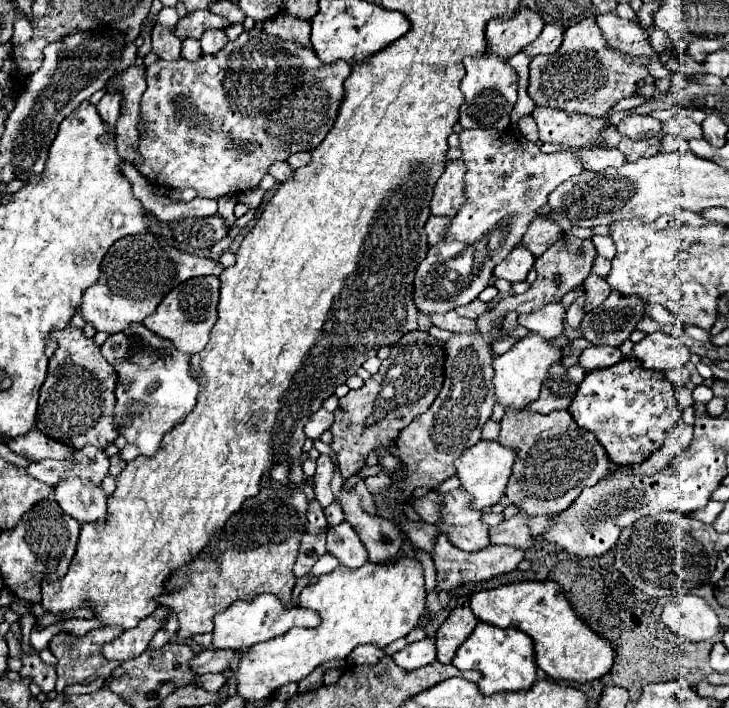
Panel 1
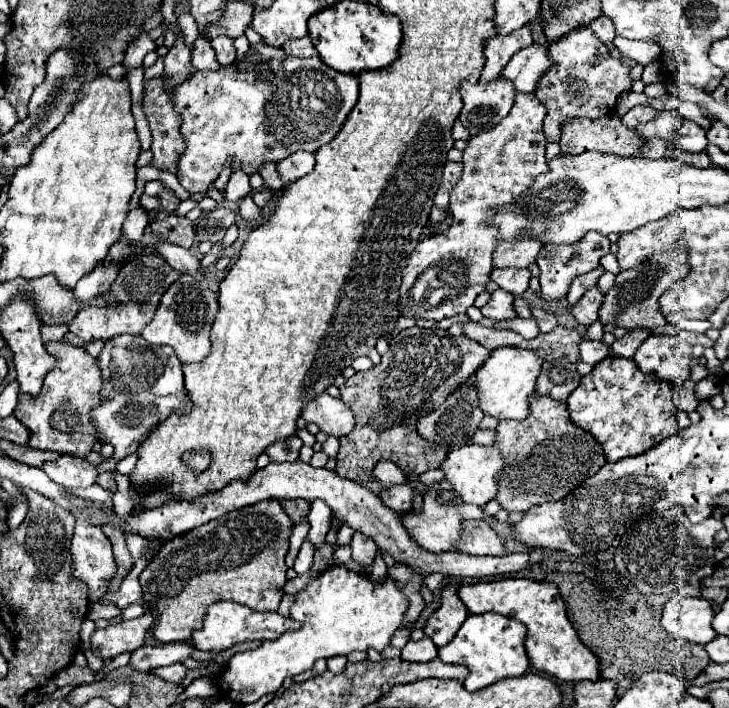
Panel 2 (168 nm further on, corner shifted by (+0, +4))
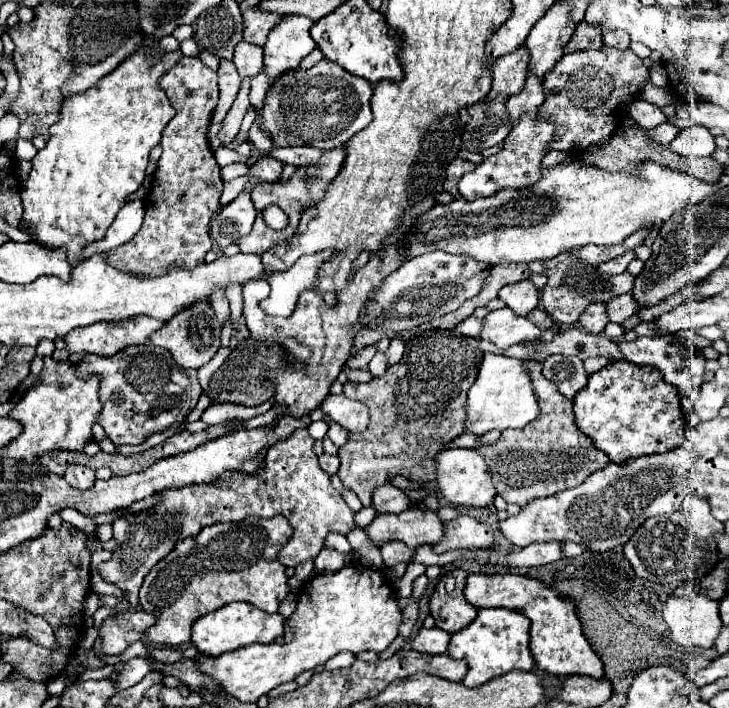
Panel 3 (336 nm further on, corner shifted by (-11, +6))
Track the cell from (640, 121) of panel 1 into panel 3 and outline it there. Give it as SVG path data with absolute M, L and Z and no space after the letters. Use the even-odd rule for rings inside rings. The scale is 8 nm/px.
M645 100L633 102L631 108L629 108L629 114L631 114L631 118L633 118L641 128L645 128L645 130L651 130L651 128L655 128L655 126L667 122L667 118L665 118L665 114L661 112L661 108L657 108L657 106L651 104L651 102L645 102Z

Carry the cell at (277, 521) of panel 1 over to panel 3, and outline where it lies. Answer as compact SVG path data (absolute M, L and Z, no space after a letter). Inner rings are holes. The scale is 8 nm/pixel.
M283 516L271 520L245 518L245 522L221 522L201 530L195 538L185 538L147 574L139 604L145 612L157 616L157 622L145 632L153 644L179 646L189 642L193 622L229 602L243 600L265 612L277 612L289 594L285 566L279 564L279 548L287 544L293 530Z

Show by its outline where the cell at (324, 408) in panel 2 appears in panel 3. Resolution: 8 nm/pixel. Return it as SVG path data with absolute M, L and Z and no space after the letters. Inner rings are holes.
M329 394L323 400L321 410L333 422L341 424L349 432L361 432L363 428L367 428L367 422L369 422L367 406L363 406L357 400L349 400L347 396L333 396L333 394Z

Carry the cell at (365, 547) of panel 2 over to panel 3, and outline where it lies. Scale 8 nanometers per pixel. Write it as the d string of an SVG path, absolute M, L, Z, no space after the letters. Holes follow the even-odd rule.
M389 542L389 544L383 544L381 546L381 556L383 556L383 562L385 566L397 566L397 564L409 564L413 560L413 554L415 550L409 548L409 546L403 546L401 542Z

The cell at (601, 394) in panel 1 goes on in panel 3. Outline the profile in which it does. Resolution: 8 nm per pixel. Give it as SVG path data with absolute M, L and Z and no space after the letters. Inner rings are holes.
M611 362L603 370L589 376L589 384L579 390L573 398L573 410L575 410L575 422L577 428L593 440L593 444L603 450L611 462L625 464L627 460L669 452L675 446L683 444L683 430L685 430L685 416L681 408L681 398L673 386L663 382L663 374L653 368L635 366L633 362Z

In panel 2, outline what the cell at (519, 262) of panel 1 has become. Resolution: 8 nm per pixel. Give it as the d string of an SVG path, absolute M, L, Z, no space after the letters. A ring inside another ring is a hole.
M496 268L492 270L492 280L510 294L522 294L528 288L530 270L526 268Z

